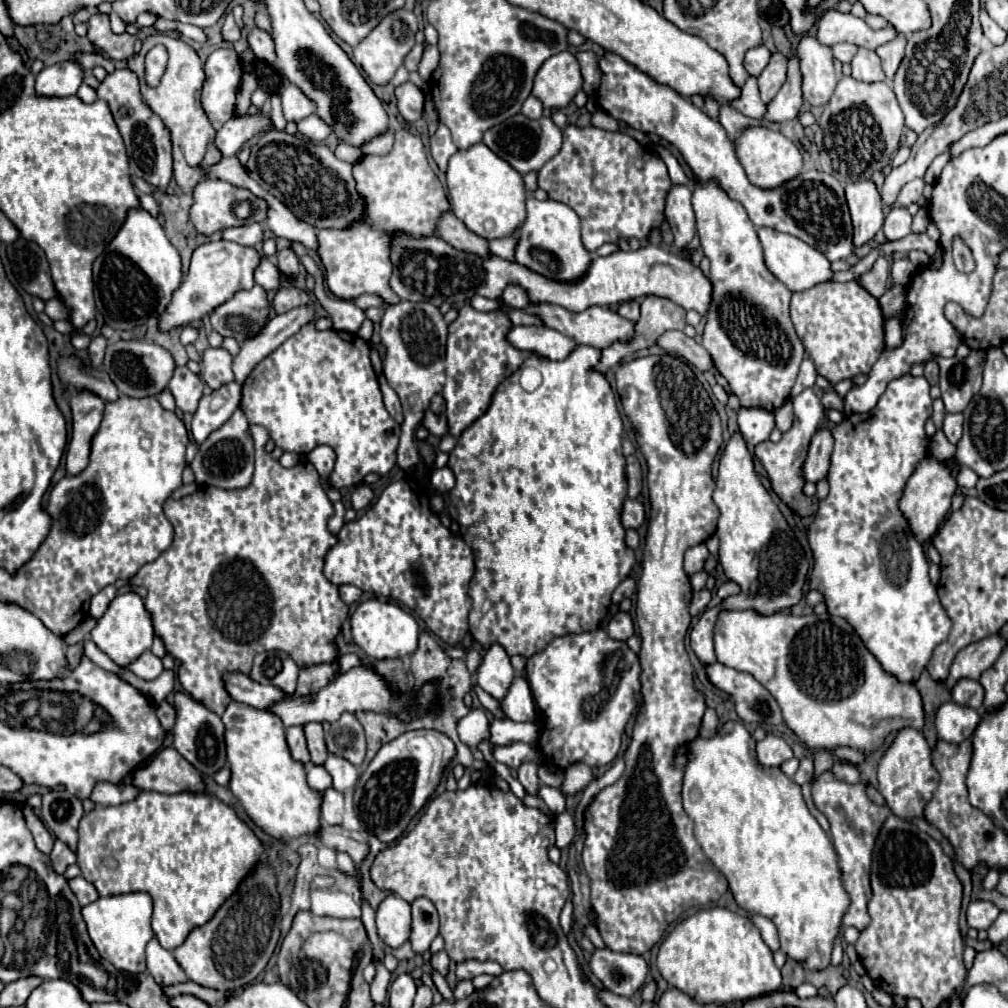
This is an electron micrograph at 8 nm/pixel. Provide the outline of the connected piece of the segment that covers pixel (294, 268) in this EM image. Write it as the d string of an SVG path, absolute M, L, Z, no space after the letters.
M291 247L279 251L277 257L279 257L279 265L277 267L281 269L283 275L295 275L299 271L299 259L297 259L297 255L295 255L295 251Z

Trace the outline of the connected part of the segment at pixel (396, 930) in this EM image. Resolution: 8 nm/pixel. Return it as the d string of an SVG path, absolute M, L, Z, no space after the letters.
M389 895L377 907L377 933L389 947L401 947L411 935L411 905L397 897Z

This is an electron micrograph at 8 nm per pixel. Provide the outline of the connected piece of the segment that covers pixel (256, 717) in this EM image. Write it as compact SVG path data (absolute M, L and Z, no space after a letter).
M231 701L223 713L227 763L231 767L231 791L245 807L247 815L271 837L313 835L319 829L321 797L309 789L305 767L291 759L283 721L271 713Z

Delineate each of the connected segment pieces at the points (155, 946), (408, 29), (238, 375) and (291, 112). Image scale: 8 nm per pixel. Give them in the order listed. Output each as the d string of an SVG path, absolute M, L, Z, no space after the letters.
M155 937L147 945L147 971L157 983L175 985L187 981L187 975L175 961L173 953L163 949Z
M395 9L389 15L385 15L379 21L379 25L353 49L353 63L359 65L373 83L385 85L391 81L397 67L403 63L403 57L415 45L415 33L417 33L415 13L407 9Z
M309 305L295 307L283 315L271 317L255 337L249 337L241 343L239 353L233 357L235 381L243 383L259 361L263 361L269 353L273 353L285 339L295 335L313 317L315 309Z
M287 85L281 91L281 101L283 101L283 115L287 121L301 121L301 117L311 115L313 109L313 101L309 101L295 85Z

